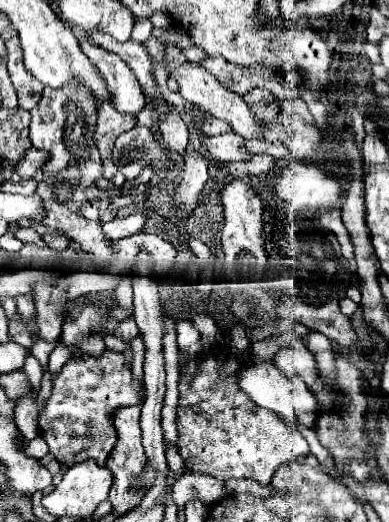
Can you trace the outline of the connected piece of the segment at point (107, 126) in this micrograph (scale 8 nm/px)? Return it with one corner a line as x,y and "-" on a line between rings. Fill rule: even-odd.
111,103
99,107
99,121
97,121
97,129
95,129
95,143
99,147
99,153
101,153
101,159
103,159
103,175
107,179
111,179
117,173
117,167
111,161
113,143
115,143
119,133
129,131
133,125
135,125
135,117
117,113
117,109
113,109

